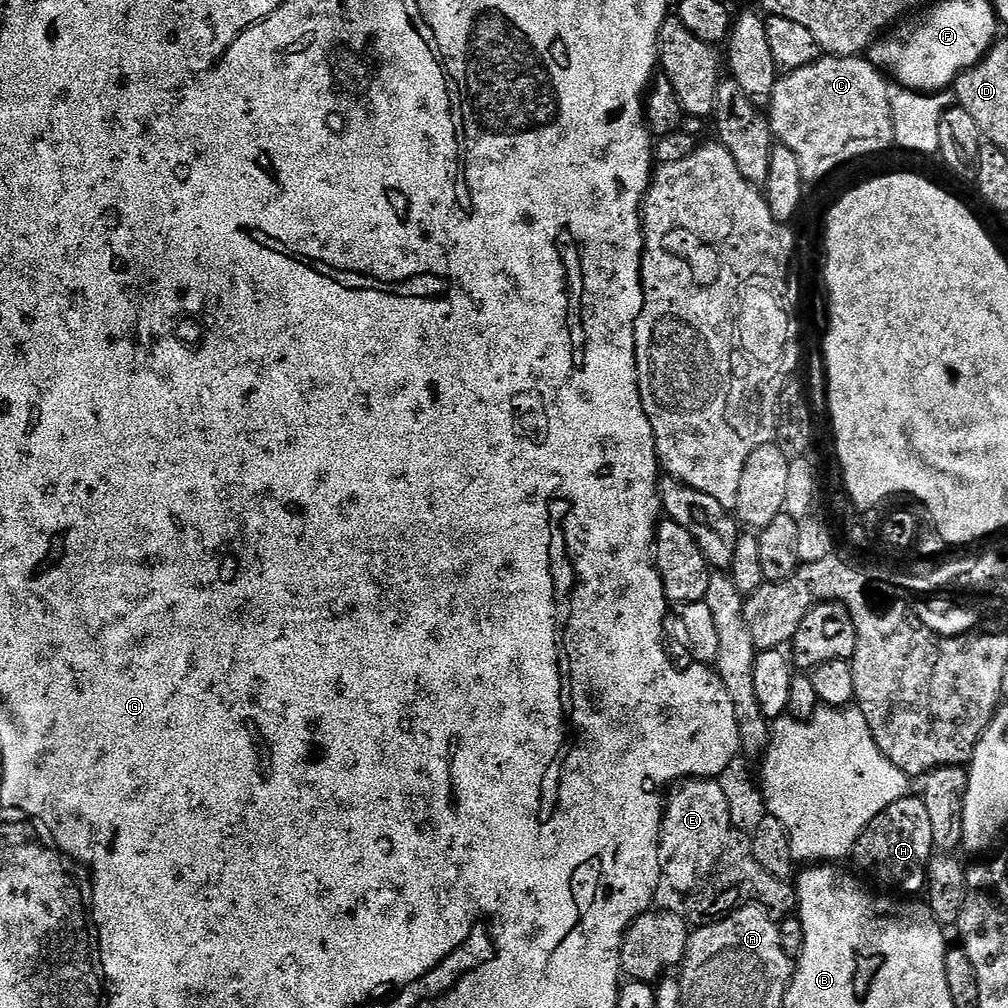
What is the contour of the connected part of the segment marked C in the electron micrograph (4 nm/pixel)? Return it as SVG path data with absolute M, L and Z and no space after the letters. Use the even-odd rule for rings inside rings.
M821 55L816 60L802 66L801 68L793 68L785 71L783 75L777 79L772 95L766 104L766 115L768 124L772 127L773 137L779 143L785 144L787 148L794 154L794 158L798 158L798 166L800 173L805 182L812 180L820 180L823 176L828 176L835 170L839 164L848 164L851 160L856 160L859 156L872 156L875 152L884 152L888 147L893 147L894 144L894 126L892 125L892 115L888 109L888 93L886 91L885 73L879 68L872 65L872 61L865 58L863 55L858 56L829 56Z

